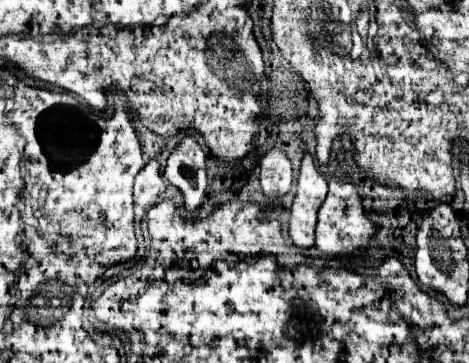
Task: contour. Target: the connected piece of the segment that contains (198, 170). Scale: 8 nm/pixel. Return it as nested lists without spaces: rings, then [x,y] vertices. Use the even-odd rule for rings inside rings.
[[[187,135],[175,147],[175,151],[167,159],[165,177],[171,185],[175,185],[185,197],[185,209],[195,211],[203,205],[205,189],[207,189],[207,173],[205,173],[205,153],[195,137]]]

